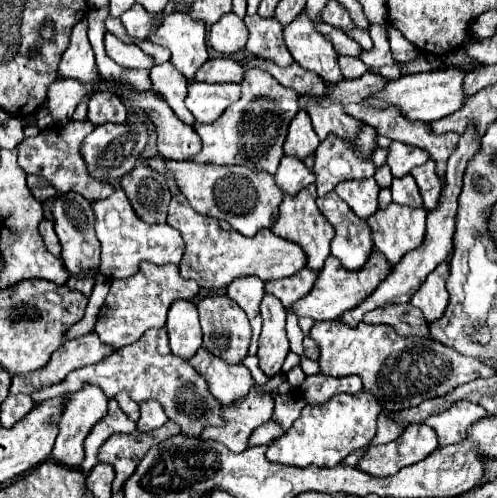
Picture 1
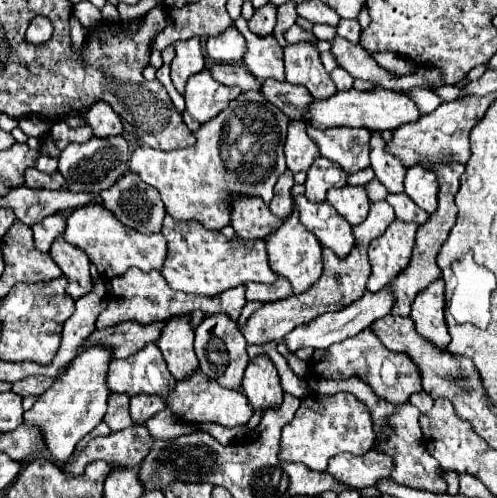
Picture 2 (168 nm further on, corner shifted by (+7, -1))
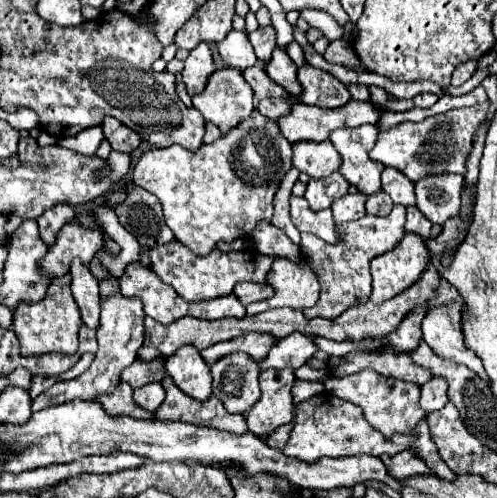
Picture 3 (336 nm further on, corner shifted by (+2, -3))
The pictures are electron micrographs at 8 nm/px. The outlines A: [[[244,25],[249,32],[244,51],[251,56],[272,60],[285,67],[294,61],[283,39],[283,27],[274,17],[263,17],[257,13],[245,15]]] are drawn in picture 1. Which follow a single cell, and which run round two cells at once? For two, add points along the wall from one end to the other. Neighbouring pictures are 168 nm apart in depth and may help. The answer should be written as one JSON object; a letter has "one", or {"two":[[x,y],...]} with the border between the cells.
{"A":"one"}

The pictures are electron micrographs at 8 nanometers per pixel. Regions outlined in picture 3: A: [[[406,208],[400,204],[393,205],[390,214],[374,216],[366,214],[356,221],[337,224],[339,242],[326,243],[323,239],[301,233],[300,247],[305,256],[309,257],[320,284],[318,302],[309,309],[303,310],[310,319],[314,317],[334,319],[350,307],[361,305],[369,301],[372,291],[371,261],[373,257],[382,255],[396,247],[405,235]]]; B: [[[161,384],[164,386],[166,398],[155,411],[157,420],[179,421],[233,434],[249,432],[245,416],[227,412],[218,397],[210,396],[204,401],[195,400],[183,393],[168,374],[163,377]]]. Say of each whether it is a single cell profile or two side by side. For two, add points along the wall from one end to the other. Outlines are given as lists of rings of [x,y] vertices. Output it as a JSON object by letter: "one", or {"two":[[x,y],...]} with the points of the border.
{"A":"one","B":"one"}

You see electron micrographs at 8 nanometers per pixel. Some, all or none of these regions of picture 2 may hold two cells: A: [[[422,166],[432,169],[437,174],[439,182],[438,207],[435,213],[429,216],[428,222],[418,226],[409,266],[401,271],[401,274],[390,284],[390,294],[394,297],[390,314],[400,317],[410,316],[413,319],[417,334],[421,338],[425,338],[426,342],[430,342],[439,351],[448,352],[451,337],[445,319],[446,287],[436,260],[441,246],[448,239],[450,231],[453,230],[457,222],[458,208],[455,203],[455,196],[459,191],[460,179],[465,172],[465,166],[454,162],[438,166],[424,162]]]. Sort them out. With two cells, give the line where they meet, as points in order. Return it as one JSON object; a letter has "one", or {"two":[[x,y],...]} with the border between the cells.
{"A":{"two":[[440,278],[423,290],[412,301],[410,315]]}}

